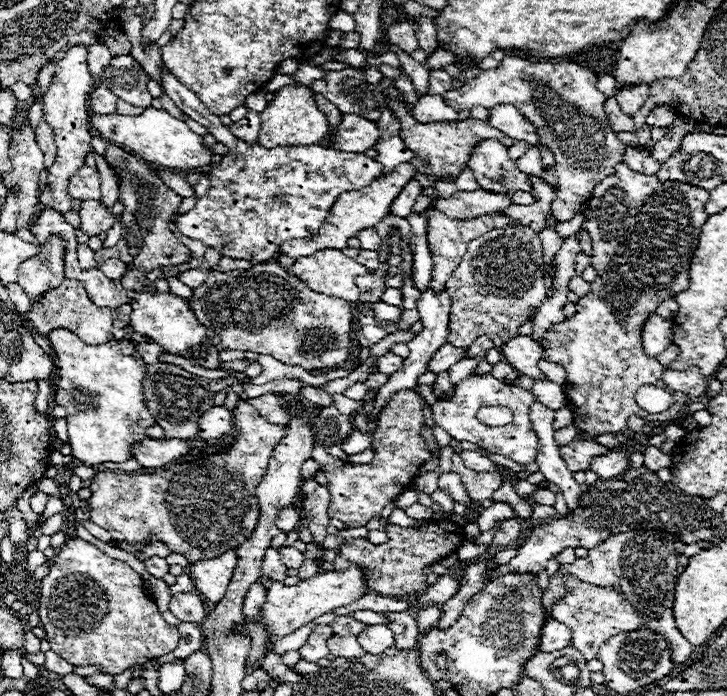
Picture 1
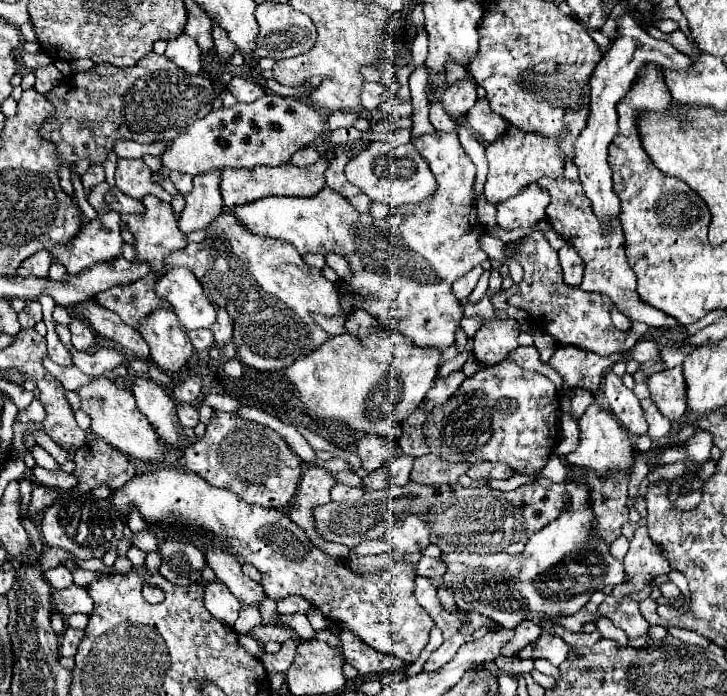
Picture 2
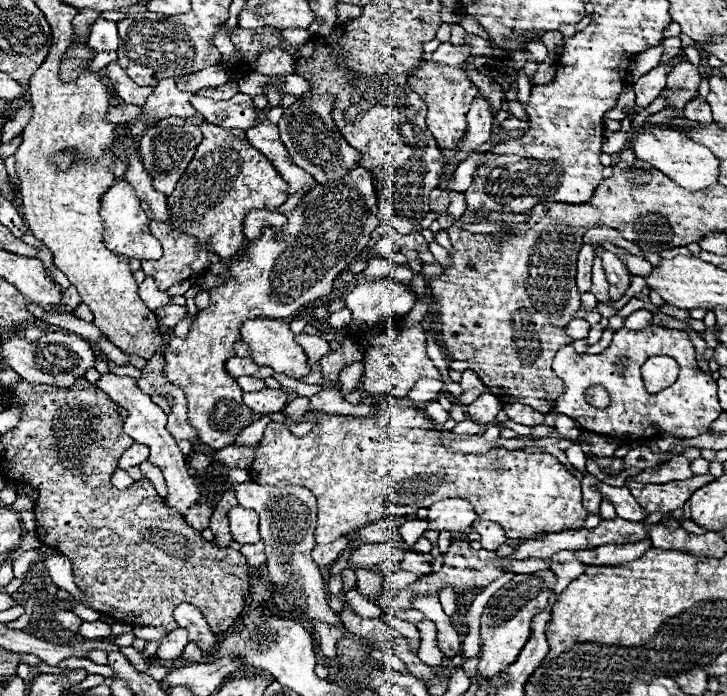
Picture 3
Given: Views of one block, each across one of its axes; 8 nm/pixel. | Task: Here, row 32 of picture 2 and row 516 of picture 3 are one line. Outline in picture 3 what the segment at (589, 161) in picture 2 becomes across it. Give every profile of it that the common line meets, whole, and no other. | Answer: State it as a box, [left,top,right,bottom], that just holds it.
[598,482,648,522]

